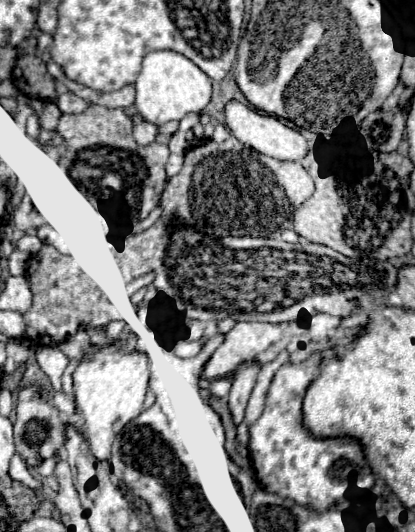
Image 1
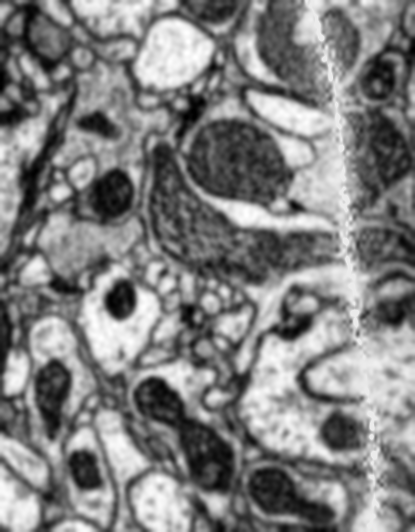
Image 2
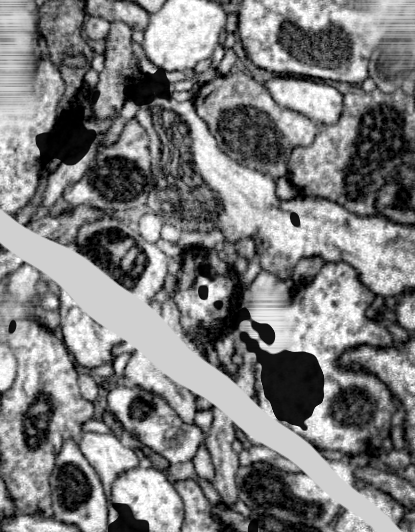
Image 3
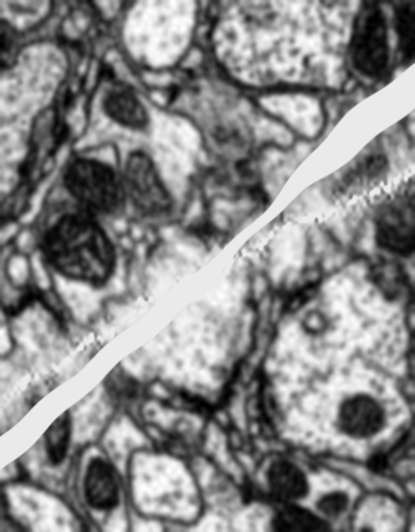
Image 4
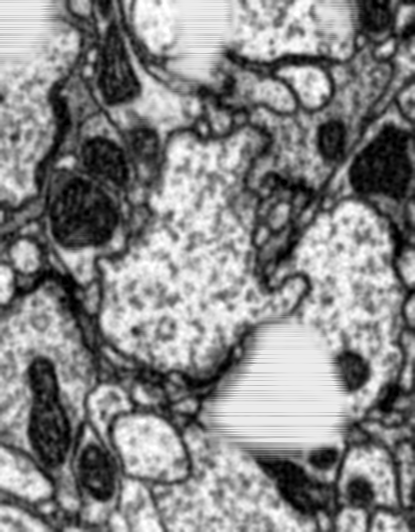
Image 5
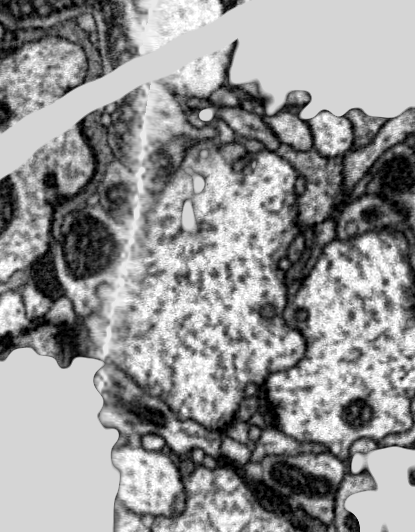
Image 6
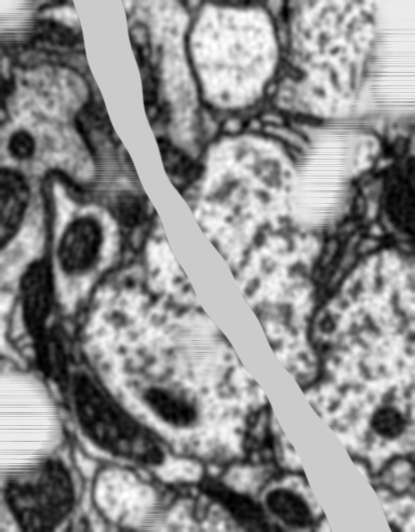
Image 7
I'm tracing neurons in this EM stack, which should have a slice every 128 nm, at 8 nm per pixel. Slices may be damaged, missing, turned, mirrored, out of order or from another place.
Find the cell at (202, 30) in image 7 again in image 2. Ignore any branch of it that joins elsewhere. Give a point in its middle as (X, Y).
(176, 52)

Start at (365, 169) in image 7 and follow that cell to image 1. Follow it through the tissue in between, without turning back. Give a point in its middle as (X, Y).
(269, 135)

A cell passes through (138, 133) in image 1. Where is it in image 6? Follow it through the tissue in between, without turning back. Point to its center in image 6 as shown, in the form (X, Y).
(248, 124)

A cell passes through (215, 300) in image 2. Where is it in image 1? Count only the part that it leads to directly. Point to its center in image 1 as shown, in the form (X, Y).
(156, 447)

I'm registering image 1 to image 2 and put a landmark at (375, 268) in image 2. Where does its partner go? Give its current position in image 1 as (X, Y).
(397, 298)

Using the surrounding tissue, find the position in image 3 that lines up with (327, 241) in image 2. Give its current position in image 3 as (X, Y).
(331, 224)

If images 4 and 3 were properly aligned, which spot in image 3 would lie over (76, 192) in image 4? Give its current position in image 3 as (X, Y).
(102, 186)

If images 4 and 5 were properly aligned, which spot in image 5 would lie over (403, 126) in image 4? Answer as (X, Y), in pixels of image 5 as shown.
(387, 69)

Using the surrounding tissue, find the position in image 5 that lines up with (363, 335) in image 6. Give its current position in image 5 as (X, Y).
(348, 281)

